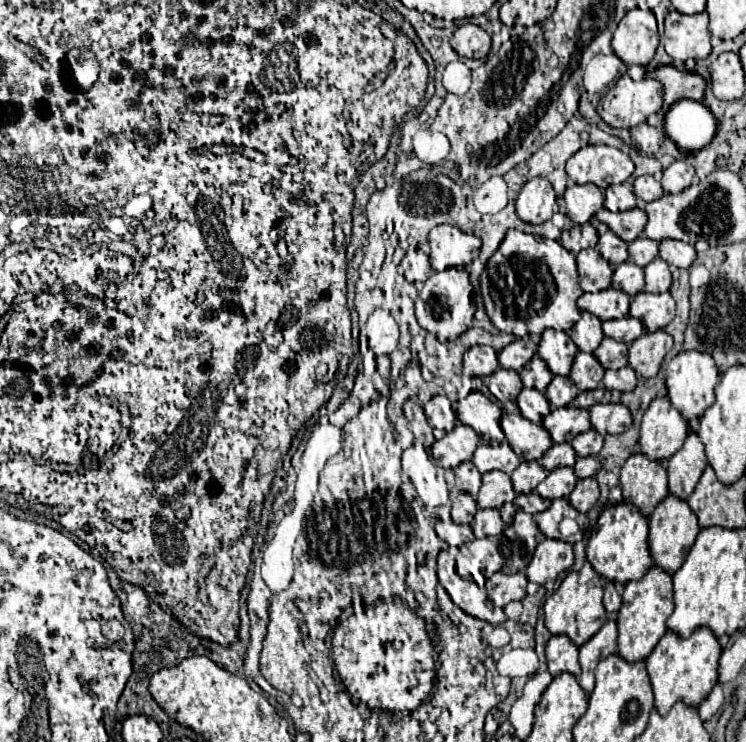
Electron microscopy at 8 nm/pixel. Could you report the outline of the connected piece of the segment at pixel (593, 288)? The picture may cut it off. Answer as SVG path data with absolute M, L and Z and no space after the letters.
M595 249L579 251L577 271L579 271L579 285L583 291L597 293L611 287L613 267Z

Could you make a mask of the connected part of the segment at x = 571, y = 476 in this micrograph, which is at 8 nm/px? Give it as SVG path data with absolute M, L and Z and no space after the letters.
M557 467L547 473L547 477L537 485L537 493L543 499L567 497L577 483L577 477L571 467Z

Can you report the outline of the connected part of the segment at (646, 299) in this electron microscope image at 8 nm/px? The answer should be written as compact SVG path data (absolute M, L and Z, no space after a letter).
M637 293L631 299L631 317L637 317L647 331L659 331L663 329L673 317L675 317L675 299L671 293Z

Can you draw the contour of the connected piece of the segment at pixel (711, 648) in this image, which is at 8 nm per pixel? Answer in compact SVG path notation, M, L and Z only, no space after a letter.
M671 629L661 637L661 641L655 645L651 655L645 659L647 673L651 677L653 695L655 695L655 707L661 715L665 715L677 701L685 701L687 705L697 707L709 691L717 685L717 669L719 669L719 657L721 657L721 645L719 639L713 637L711 629L695 629L691 637L681 639Z

